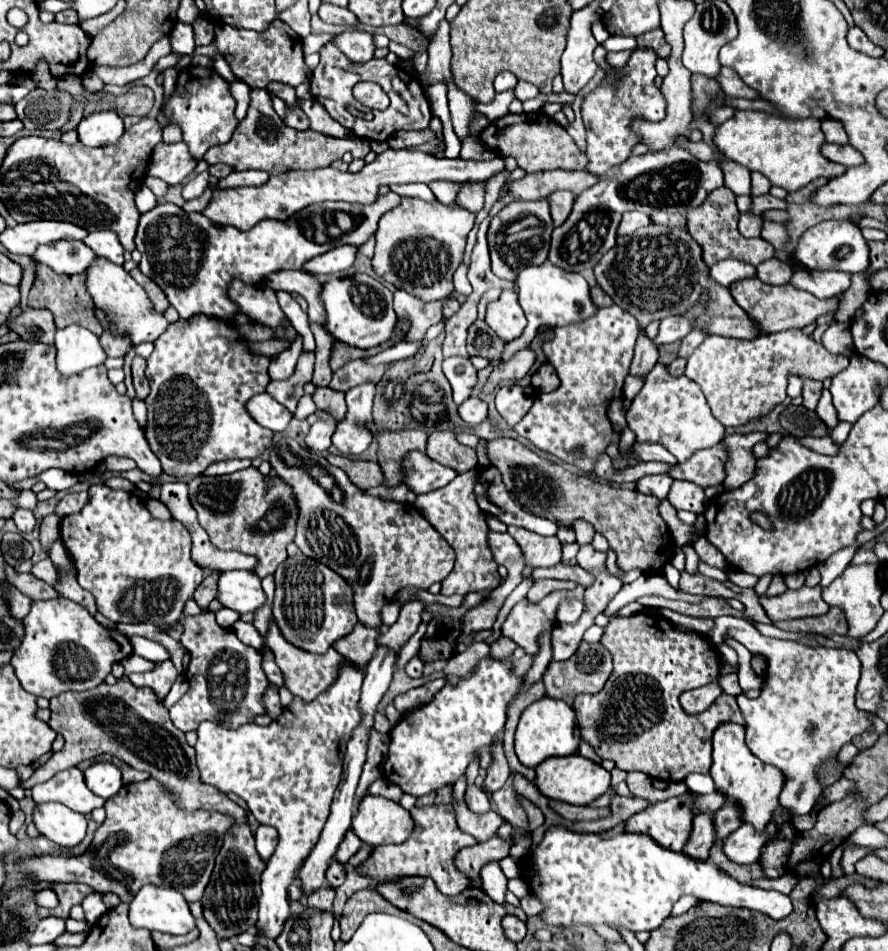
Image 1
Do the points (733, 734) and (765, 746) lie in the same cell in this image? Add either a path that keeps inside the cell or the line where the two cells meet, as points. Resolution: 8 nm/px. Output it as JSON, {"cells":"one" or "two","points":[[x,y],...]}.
{"cells":"two","points":[[745,727],[746,743],[749,750],[761,762],[782,770],[784,777],[786,777],[783,791],[779,796],[780,805]]}

